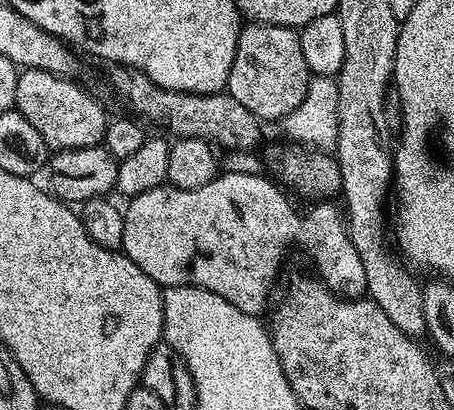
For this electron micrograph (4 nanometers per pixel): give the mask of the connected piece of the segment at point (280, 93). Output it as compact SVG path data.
M248 24L241 29L226 93L255 118L265 123L275 118L276 121L283 120L302 104L309 81L310 71L303 56L300 36L293 27Z

